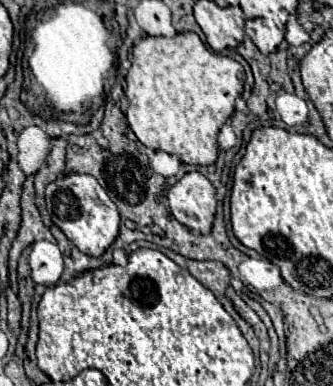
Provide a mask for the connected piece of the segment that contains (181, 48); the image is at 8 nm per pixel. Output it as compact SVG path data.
M182 32L172 38L146 36L132 48L132 66L128 70L126 84L126 98L130 100L126 118L136 138L144 146L152 150L164 150L194 166L208 166L216 162L218 132L232 116L234 100L242 94L244 88L244 70L236 60L206 48L194 32Z

